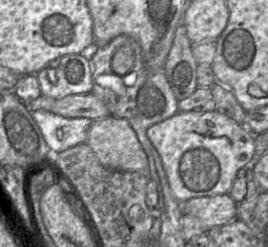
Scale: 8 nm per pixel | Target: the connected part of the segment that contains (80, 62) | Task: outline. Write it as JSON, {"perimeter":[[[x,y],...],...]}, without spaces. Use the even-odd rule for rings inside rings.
{"perimeter":[[[81,54],[58,57],[36,75],[42,95],[55,99],[87,94],[93,89],[91,61]]]}

